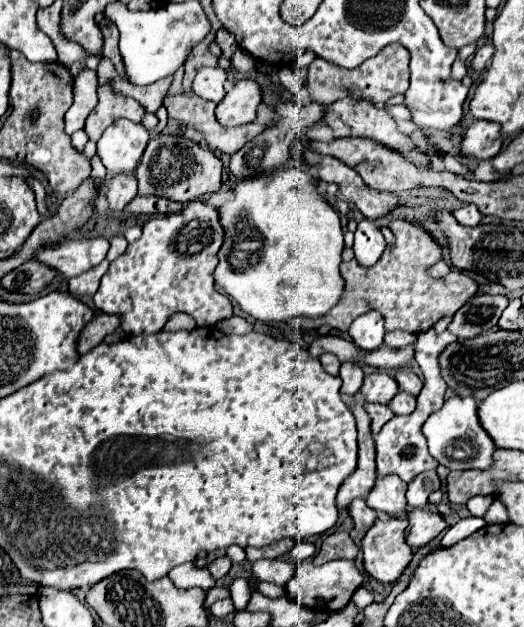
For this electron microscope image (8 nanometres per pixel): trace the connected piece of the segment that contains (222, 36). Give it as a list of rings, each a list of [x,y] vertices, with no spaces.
[[[221,27],[216,32],[215,41],[222,49],[222,58],[231,59],[234,52],[238,49],[234,35],[228,32],[224,27]]]

